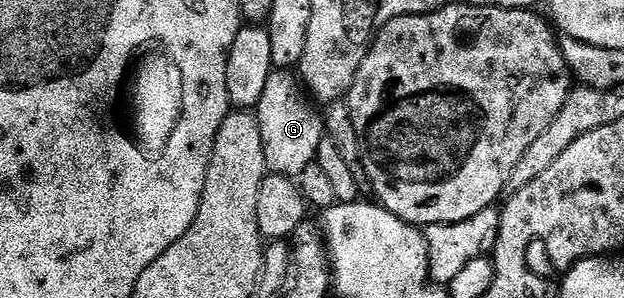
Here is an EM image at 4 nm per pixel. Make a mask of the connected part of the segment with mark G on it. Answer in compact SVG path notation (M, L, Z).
M271 71L269 82L265 82L265 90L261 94L257 115L265 162L274 175L298 178L305 166L316 163L319 147L325 139L325 129L323 116L315 113L310 103L312 101L305 95L300 77L294 71Z

